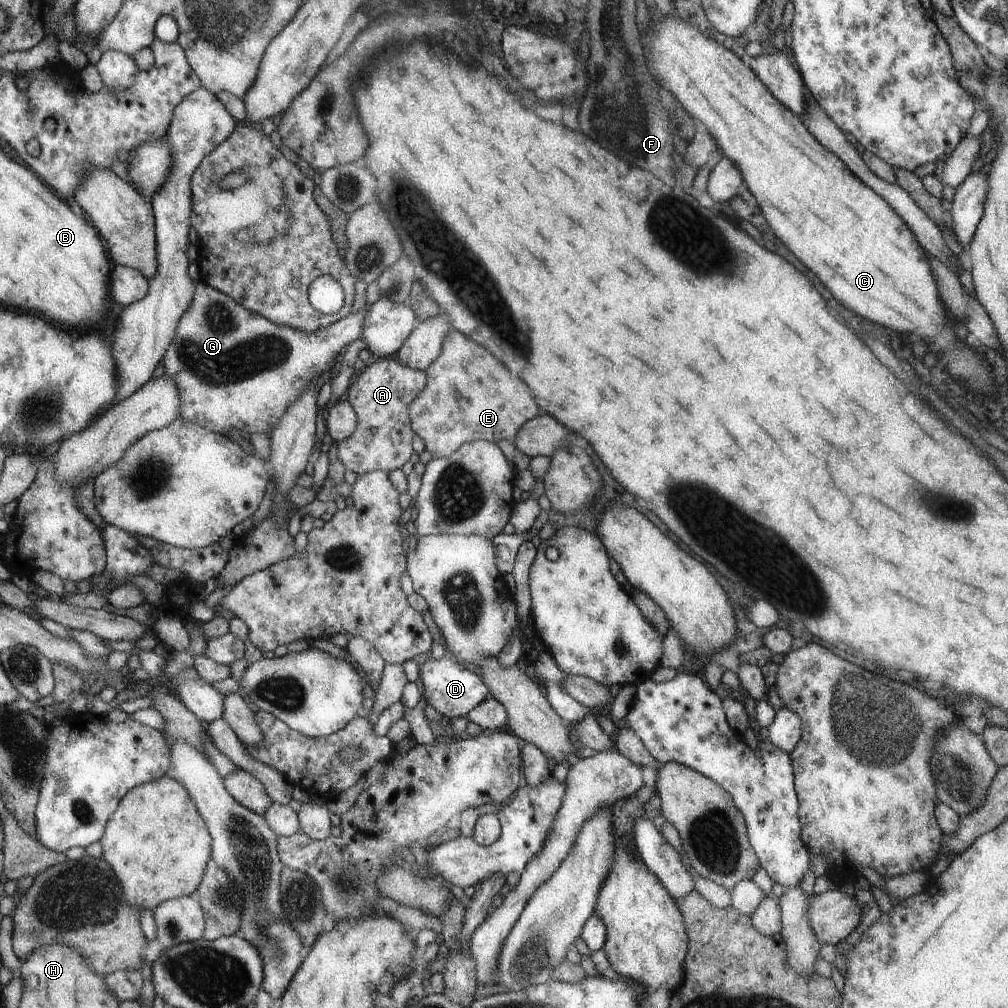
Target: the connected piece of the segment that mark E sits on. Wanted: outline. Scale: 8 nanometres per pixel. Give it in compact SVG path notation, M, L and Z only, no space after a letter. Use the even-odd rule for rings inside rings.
M452 328L443 342L439 357L424 370L427 376L426 386L409 406L412 430L422 438L425 450L433 458L447 457L470 441L500 442L508 440L514 444L519 430L528 421L542 414L537 402L534 402L528 386L512 376L488 350L480 346L467 335Z

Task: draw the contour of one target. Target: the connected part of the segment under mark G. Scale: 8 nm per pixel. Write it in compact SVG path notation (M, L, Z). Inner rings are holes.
M200 280L162 360L179 391L178 417L215 433L244 429L268 434L306 384L326 372L342 348L361 338L371 306L307 333L271 321Z

